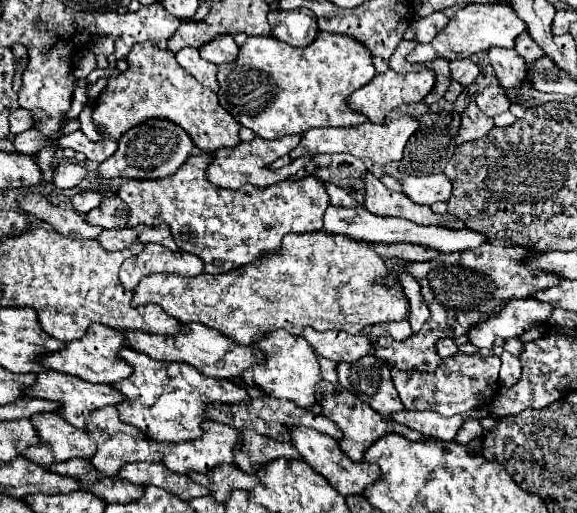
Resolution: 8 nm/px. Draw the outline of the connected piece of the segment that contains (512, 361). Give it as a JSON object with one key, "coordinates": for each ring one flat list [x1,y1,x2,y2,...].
{"coordinates":[[502,352,500,354,500,360,502,360,502,368,500,368,500,386,502,388,508,388,508,386,514,386,514,382,518,382,520,374,522,374,522,368,520,368,520,362,516,356,508,354,508,352]]}

